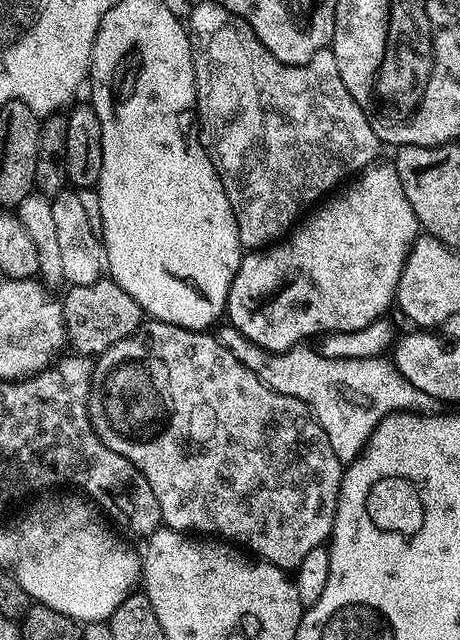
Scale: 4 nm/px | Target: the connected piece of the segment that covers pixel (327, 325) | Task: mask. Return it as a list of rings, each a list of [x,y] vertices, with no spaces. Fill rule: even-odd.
[[[373,164],[361,170],[359,175],[353,177],[339,193],[329,197],[323,204],[317,205],[303,221],[292,227],[287,236],[279,239],[275,244],[267,248],[245,253],[241,257],[238,272],[230,284],[226,318],[235,330],[242,332],[242,336],[246,336],[250,341],[258,344],[262,348],[279,352],[281,350],[291,350],[294,346],[299,346],[312,340],[308,338],[314,337],[313,339],[315,339],[317,336],[323,336],[325,334],[361,330],[362,328],[366,328],[366,324],[376,322],[389,313],[387,311],[388,305],[391,307],[396,297],[396,289],[398,288],[398,280],[402,276],[404,261],[408,259],[408,254],[412,251],[412,245],[421,233],[421,228],[420,221],[414,216],[414,208],[410,208],[410,200],[406,200],[406,192],[402,192],[402,180],[398,180],[398,172],[396,171],[395,165],[380,165]]]

